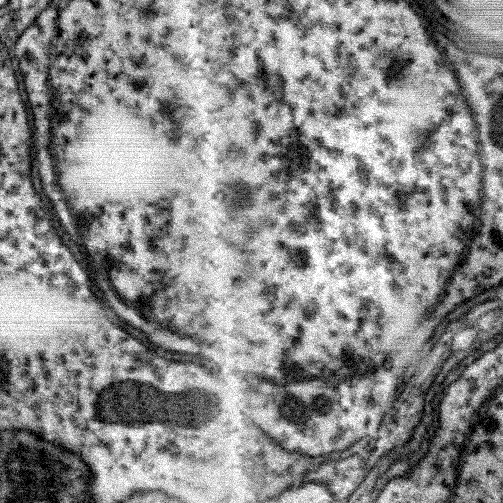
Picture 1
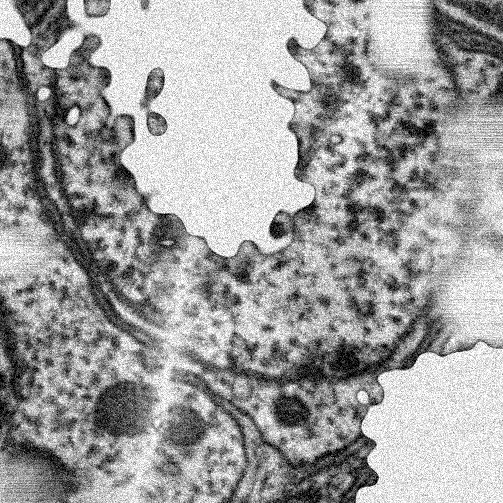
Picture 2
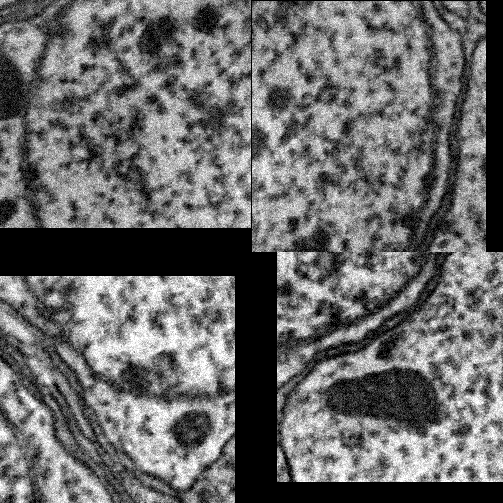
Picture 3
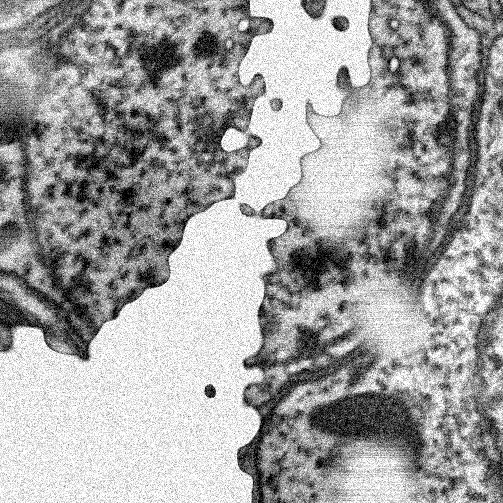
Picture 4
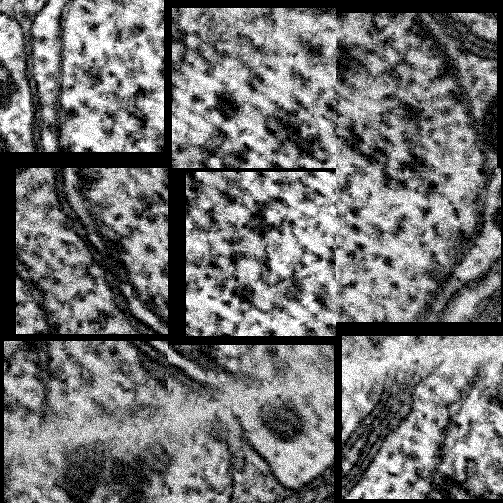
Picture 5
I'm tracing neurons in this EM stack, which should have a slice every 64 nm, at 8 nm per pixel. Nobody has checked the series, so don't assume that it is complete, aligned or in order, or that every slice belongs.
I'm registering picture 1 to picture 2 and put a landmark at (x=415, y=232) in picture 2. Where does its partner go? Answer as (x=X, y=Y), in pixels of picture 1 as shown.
(x=419, y=234)

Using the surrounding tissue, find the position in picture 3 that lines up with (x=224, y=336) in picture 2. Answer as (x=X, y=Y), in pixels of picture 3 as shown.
(x=300, y=307)

